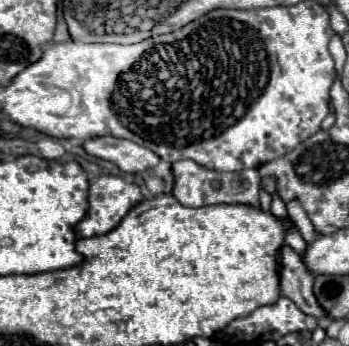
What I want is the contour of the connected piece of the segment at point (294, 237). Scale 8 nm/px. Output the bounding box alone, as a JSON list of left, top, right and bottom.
[285,228,307,252]

